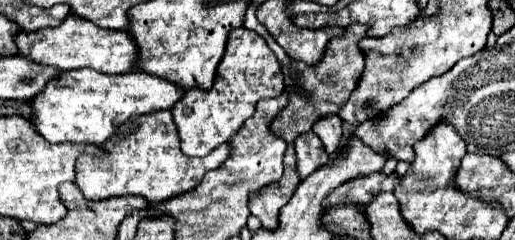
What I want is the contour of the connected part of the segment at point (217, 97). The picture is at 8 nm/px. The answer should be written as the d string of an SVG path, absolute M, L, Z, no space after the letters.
M244 26L234 28L228 36L224 58L216 68L212 90L186 90L180 102L170 110L182 140L182 152L186 156L206 156L240 130L244 120L254 114L258 100L274 98L282 90L284 76L280 64L264 38Z

